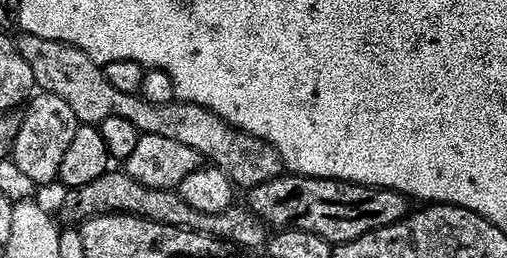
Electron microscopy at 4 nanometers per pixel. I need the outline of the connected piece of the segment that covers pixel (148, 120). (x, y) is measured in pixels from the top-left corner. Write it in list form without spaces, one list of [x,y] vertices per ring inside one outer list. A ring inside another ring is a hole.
[[[26,31],[23,37],[19,36],[17,43],[20,55],[24,55],[24,63],[28,63],[28,67],[32,67],[35,86],[41,92],[51,93],[64,99],[64,103],[68,103],[68,107],[72,107],[72,111],[76,111],[76,119],[81,124],[101,127],[104,119],[113,117],[128,119],[128,123],[133,123],[143,135],[161,135],[164,139],[173,139],[175,143],[184,143],[184,147],[192,147],[192,151],[199,153],[209,164],[224,171],[224,175],[228,175],[228,179],[239,190],[249,191],[260,187],[260,183],[268,183],[272,179],[283,176],[282,157],[268,142],[256,135],[244,132],[243,129],[237,129],[235,125],[228,124],[224,119],[220,119],[220,115],[187,101],[175,99],[170,103],[164,103],[163,106],[157,106],[155,103],[146,102],[139,94],[124,94],[121,91],[116,91],[116,87],[112,87],[112,83],[108,83],[105,68],[97,65],[87,53],[59,41],[40,39],[32,31]]]

